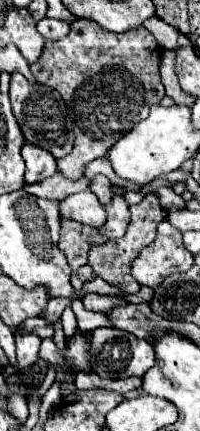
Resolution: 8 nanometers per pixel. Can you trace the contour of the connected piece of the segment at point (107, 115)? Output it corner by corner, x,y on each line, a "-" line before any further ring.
89,19
73,21
67,37
47,41
41,57
31,63
31,73
39,83
61,93
71,121
75,121
73,151
57,161
65,177
81,179
87,163
103,157
115,141
149,115
151,105
165,97
159,77
161,53
163,49
145,27
111,33

